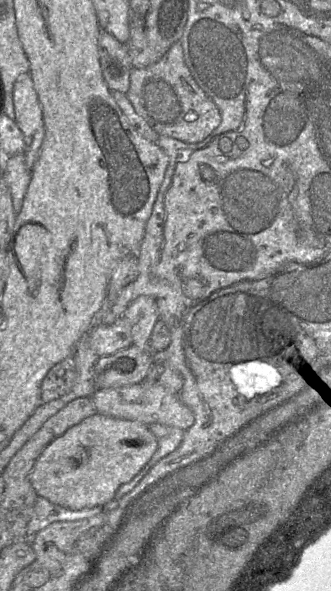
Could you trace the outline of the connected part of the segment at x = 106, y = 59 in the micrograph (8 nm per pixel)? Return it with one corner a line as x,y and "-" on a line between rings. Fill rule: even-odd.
101,29
98,36
98,54
103,78
111,92
127,93
132,71
126,44

